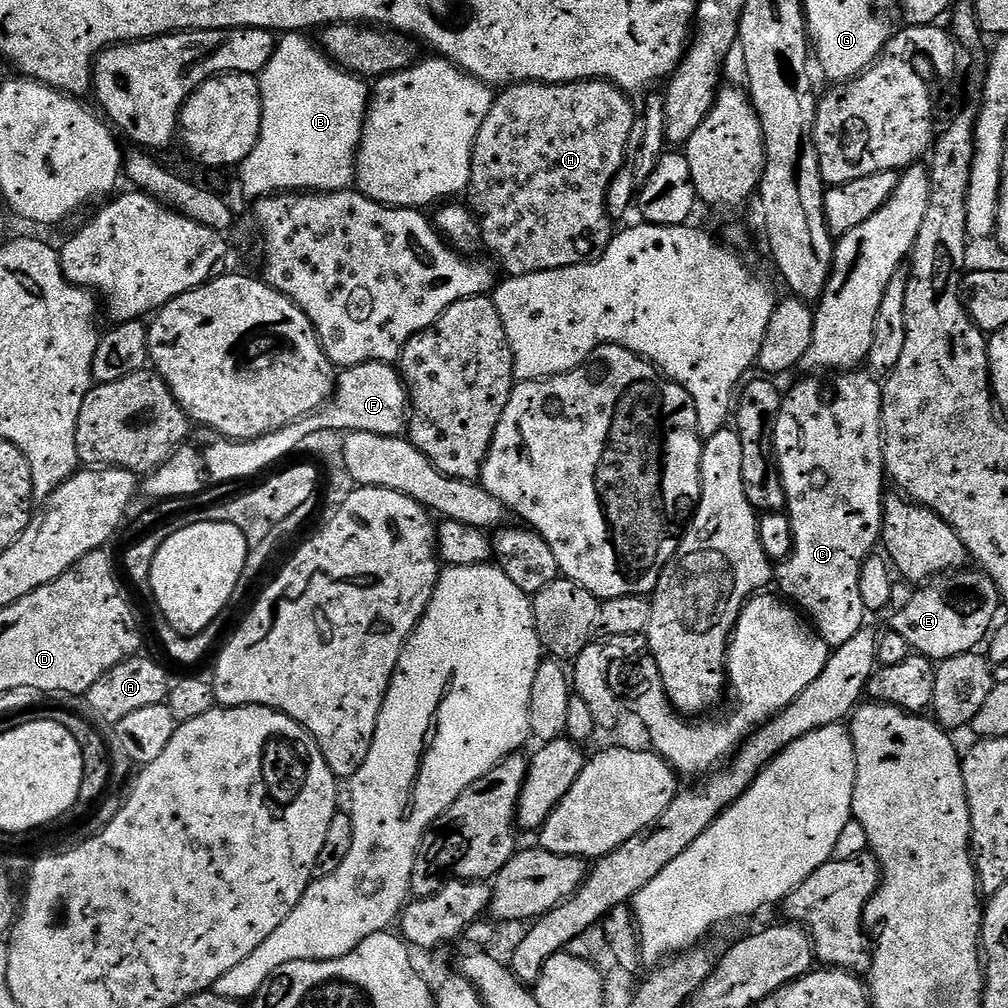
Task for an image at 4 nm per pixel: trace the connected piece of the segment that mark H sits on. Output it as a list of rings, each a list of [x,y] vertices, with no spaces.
[[[579,80],[573,84],[509,84],[504,92],[493,99],[490,114],[486,114],[486,122],[482,122],[482,130],[478,130],[478,138],[474,142],[474,154],[470,166],[470,182],[466,193],[466,204],[477,224],[480,226],[483,247],[489,248],[500,259],[508,276],[525,276],[542,270],[558,270],[566,266],[589,264],[592,260],[600,259],[602,253],[608,249],[608,243],[614,235],[613,217],[608,214],[606,198],[614,178],[625,167],[624,159],[629,159],[630,130],[638,122],[638,112],[632,109],[628,101],[629,93],[625,89],[617,88],[611,80]]]

